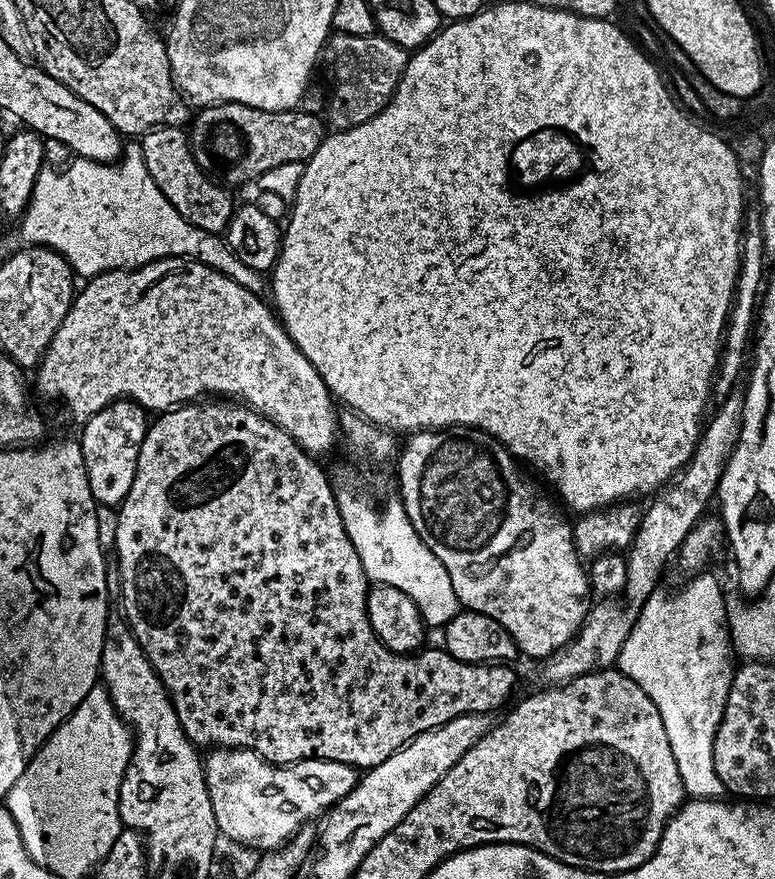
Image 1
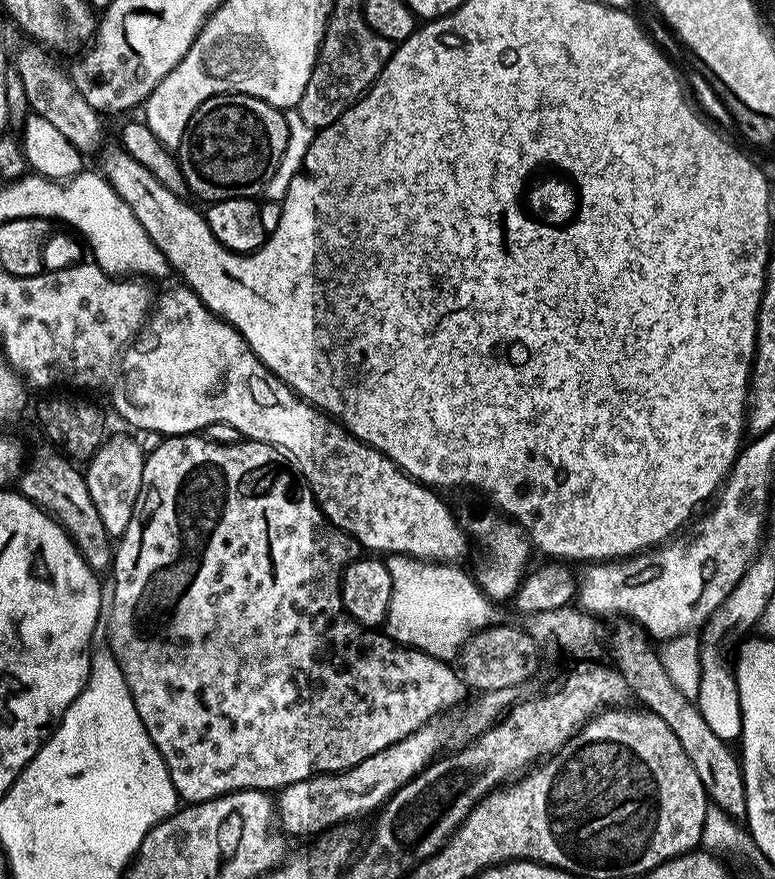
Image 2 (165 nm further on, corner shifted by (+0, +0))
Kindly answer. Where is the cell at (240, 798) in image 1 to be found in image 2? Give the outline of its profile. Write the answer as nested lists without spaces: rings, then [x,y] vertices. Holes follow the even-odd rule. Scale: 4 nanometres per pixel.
[[[429,722],[394,746],[386,746],[386,750],[378,750],[378,754],[362,758],[362,762],[344,772],[326,772],[279,789],[274,803],[281,829],[289,837],[312,838],[327,832],[329,828],[335,828],[341,822],[356,822],[359,821],[359,816],[383,808],[401,786],[415,778],[423,768],[427,768],[441,751],[439,748],[444,736],[436,726]]]

